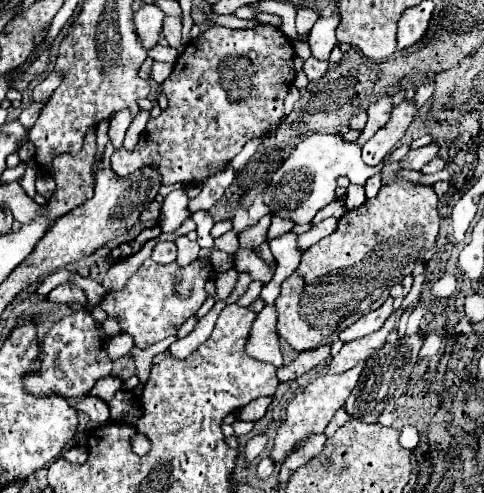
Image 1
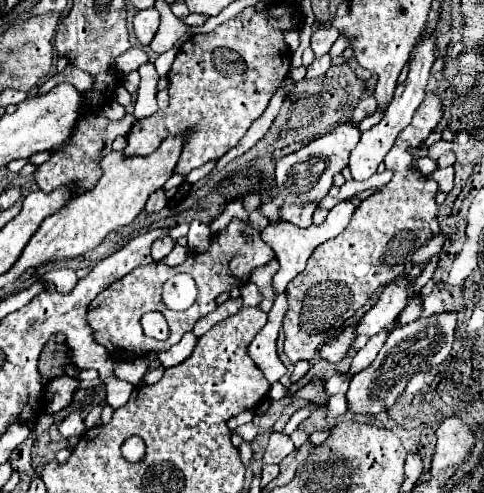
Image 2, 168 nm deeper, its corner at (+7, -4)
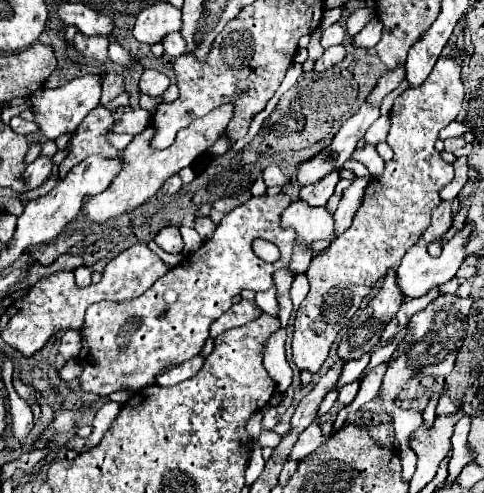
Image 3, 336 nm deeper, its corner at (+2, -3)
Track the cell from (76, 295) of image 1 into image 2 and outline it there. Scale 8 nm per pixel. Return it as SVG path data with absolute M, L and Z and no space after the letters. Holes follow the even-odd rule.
M49 270L49 272L43 274L43 277L40 280L53 282L53 284L57 286L57 292L67 294L67 292L71 292L71 290L75 288L75 284L77 284L79 278L75 276L73 270Z

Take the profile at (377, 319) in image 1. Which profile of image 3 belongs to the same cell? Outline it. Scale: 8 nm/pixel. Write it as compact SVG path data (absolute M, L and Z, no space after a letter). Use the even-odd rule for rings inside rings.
M462 231L456 233L456 237L442 247L440 257L430 257L426 253L426 247L418 241L404 257L396 271L398 287L406 299L422 297L432 287L442 285L454 277L454 273L464 263L464 245L466 241Z

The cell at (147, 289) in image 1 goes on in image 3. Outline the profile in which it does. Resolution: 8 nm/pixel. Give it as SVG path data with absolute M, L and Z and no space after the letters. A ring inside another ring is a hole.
M282 193L276 197L252 197L248 203L230 211L216 227L212 239L206 239L196 253L182 261L182 265L162 275L148 291L144 291L144 295L122 303L94 303L86 311L82 351L76 357L78 365L84 369L80 375L82 389L100 397L120 389L138 391L154 385L154 377L162 369L196 357L208 337L210 323L230 309L234 295L242 289L270 289L274 285L272 273L288 267L294 231L280 227L280 213L290 201L292 199ZM258 237L278 245L280 259L276 263L264 263L254 255L252 241ZM168 289L178 293L174 303L166 303L162 297Z

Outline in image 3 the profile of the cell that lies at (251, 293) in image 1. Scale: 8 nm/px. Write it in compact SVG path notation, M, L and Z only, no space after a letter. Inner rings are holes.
M274 287L268 289L268 291L256 293L254 301L256 301L256 305L258 305L262 311L266 311L268 315L274 315L274 317L278 315L278 301L276 301L276 289L274 289Z

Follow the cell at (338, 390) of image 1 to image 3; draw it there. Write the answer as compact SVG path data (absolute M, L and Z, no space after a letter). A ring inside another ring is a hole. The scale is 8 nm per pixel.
M434 287L434 291L430 291L430 293L424 295L424 297L406 299L406 301L400 305L400 311L398 311L398 315L396 315L396 319L398 319L398 333L410 323L410 319L412 319L414 313L426 309L426 305L428 305L430 301L434 301L436 297L438 297L438 287Z

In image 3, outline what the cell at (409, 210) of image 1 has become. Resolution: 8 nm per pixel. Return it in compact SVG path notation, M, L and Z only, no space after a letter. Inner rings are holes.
M450 55L438 57L422 87L404 91L396 97L390 111L392 127L386 139L394 151L392 161L386 163L384 173L366 189L352 225L332 241L324 253L314 257L304 273L310 291L296 311L292 339L292 359L298 369L316 373L322 367L338 331L358 313L362 301L372 293L372 287L388 271L400 267L404 253L418 243L420 235L430 225L430 213L440 205L438 193L454 177L452 165L440 159L434 143L440 129L456 119L462 99L464 87L460 81L460 67Z

